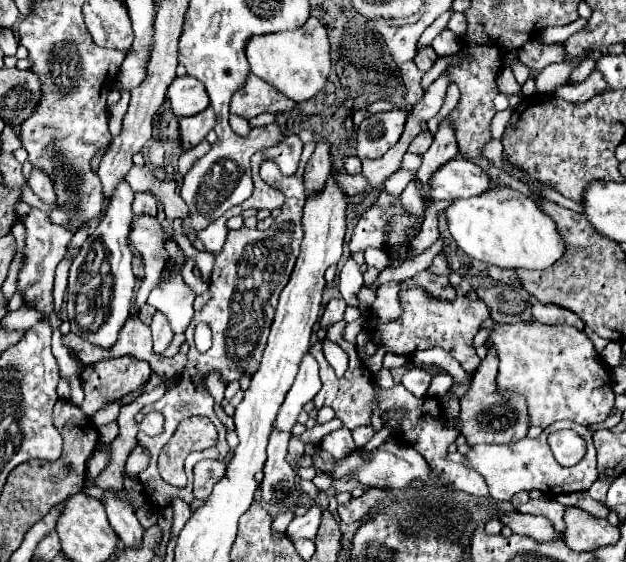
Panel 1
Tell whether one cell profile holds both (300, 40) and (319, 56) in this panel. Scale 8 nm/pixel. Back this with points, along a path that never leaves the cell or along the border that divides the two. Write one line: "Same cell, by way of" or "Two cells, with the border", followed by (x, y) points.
Same cell, by way of (313, 45)

